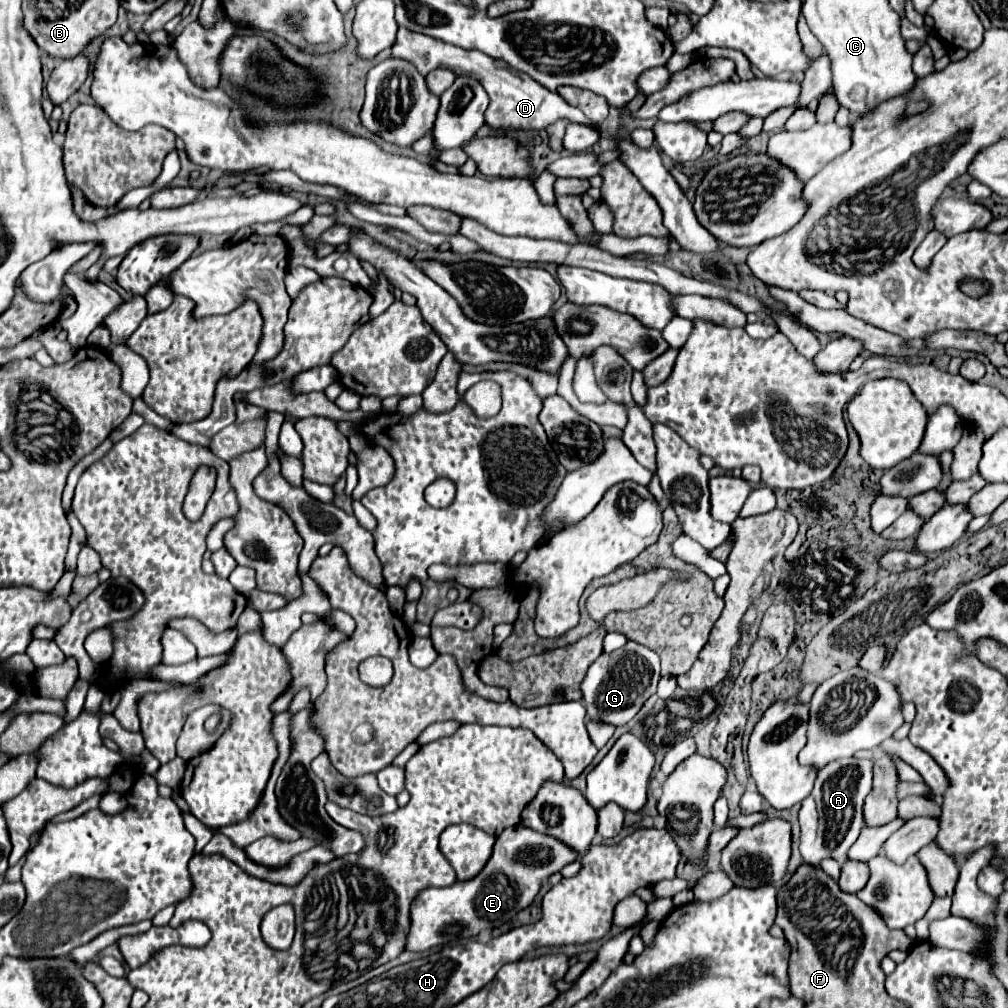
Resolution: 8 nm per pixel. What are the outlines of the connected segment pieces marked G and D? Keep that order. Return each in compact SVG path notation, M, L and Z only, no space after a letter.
M627 642L623 648L611 654L601 654L601 658L589 666L581 682L583 694L581 702L587 710L585 718L605 722L611 726L623 726L639 712L643 702L655 694L657 682L659 682L659 656L653 650L635 642Z
M407 28L397 30L397 40L393 44L393 58L403 58L411 62L419 74L427 76L435 68L447 68L453 70L455 76L473 76L489 94L489 108L485 112L485 122L493 130L543 130L551 122L557 122L559 118L567 118L569 122L579 124L593 124L599 128L599 124L587 120L581 110L569 106L557 92L549 92L547 88L539 86L531 76L507 66L503 60L495 60L483 52L477 50L463 50L459 46L441 42L437 38L411 32Z

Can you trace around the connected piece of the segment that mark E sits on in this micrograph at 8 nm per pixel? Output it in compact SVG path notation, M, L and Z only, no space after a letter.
M513 826L511 830L503 830L495 842L491 860L471 882L455 882L449 888L425 888L417 894L409 912L411 928L405 948L425 952L435 946L463 942L463 932L465 940L471 940L481 930L509 922L533 902L543 880L577 858L579 854L575 854L575 850L567 850L567 846L555 842L555 838L547 838L531 828Z

